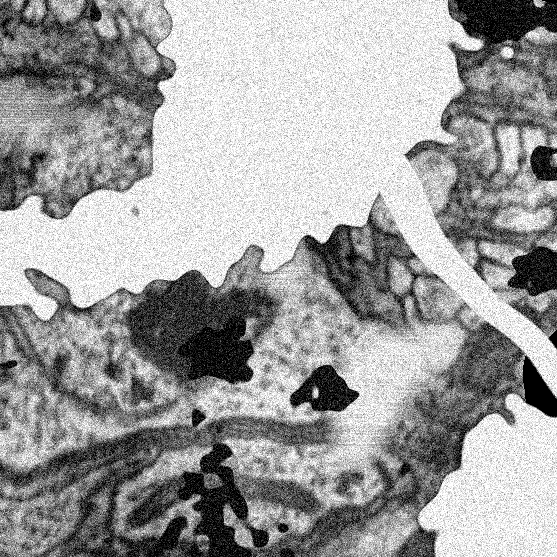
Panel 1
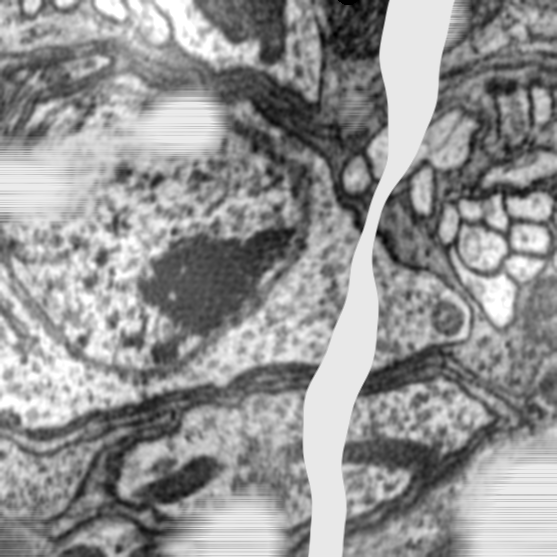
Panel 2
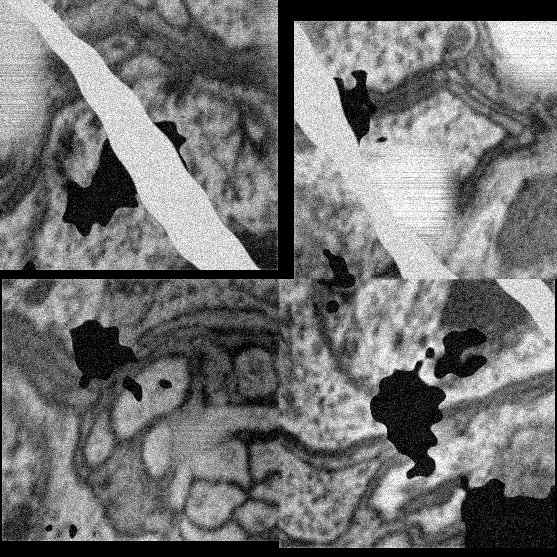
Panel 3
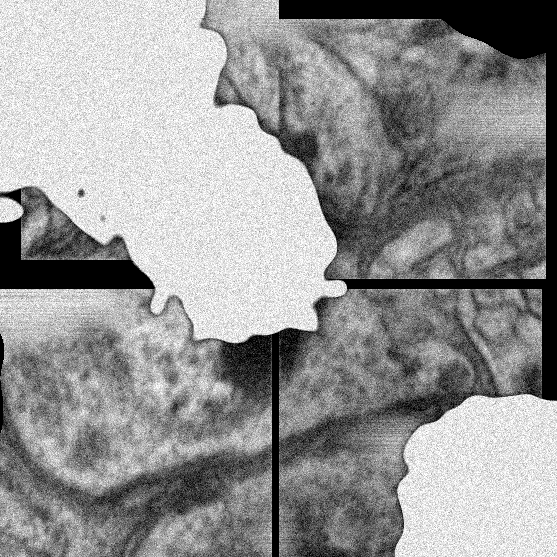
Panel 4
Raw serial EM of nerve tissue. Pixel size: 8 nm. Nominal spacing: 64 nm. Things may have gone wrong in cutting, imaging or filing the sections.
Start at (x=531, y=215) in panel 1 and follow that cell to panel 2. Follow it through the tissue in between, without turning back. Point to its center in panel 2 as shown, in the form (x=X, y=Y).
(x=533, y=165)

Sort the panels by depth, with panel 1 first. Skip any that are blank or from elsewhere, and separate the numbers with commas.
1, 2, 3, 4

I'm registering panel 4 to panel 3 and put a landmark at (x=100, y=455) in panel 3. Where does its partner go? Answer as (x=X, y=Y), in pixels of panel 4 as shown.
(x=384, y=271)

